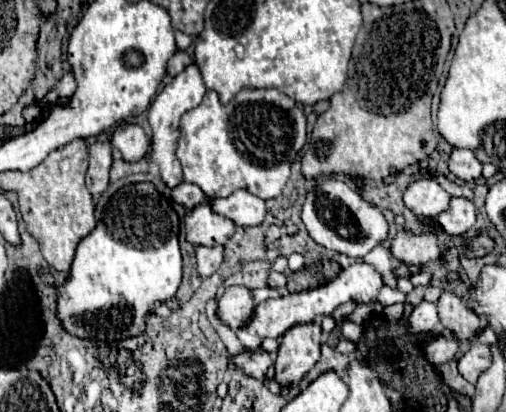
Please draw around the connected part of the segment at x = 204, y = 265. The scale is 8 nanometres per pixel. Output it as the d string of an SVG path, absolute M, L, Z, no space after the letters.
M196 247L196 259L198 259L198 275L200 279L208 279L218 267L222 265L222 247Z

